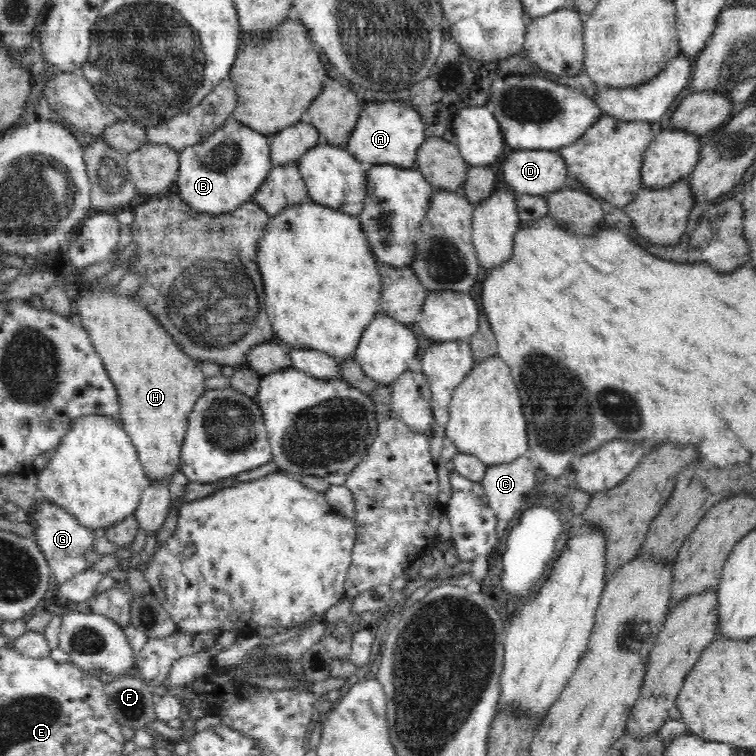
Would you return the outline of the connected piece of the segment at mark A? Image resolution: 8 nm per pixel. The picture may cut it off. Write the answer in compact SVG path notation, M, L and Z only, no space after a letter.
M400 100L372 101L363 106L362 114L347 140L346 148L355 159L370 165L392 164L412 169L418 147L427 139L422 117Z

